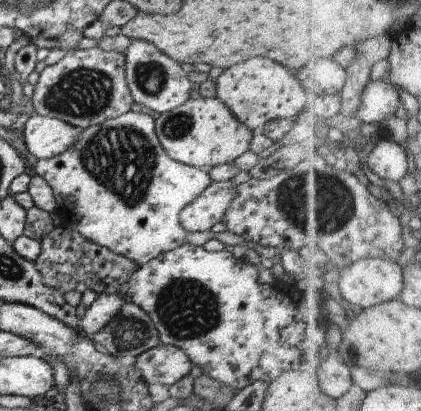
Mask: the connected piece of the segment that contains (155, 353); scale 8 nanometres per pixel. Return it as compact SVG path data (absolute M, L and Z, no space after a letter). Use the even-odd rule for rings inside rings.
M162 344L139 354L135 362L135 368L148 385L170 386L190 373L193 366L183 350L177 346Z

